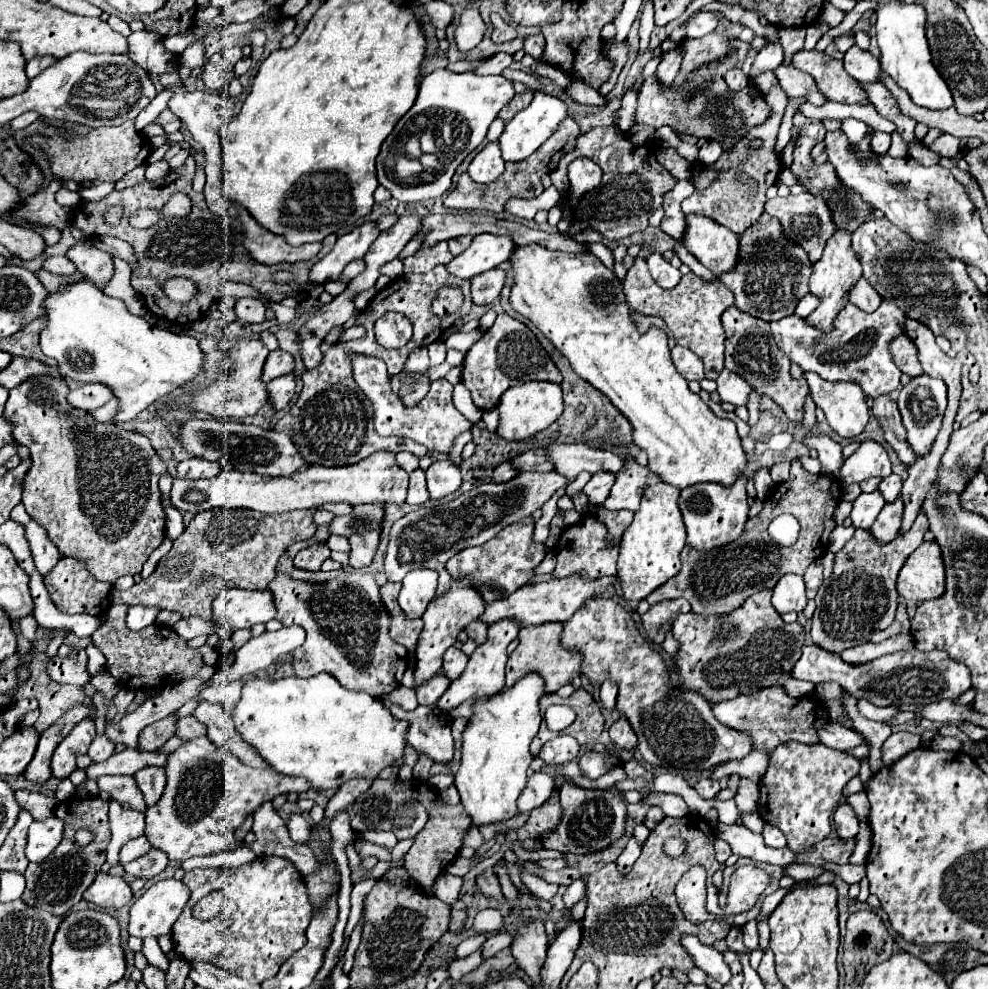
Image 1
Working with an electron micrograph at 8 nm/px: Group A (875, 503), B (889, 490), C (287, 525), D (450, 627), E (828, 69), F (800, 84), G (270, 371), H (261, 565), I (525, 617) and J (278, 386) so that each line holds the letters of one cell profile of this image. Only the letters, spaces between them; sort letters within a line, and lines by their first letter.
A
B
C H
D
E
F
G
I
J

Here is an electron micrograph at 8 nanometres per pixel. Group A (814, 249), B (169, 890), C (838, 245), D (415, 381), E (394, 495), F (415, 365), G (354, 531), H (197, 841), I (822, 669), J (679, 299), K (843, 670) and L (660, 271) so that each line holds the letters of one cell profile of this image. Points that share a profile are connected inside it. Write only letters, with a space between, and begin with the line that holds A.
A
B
C
D
E
F
G
H
I K
J
L

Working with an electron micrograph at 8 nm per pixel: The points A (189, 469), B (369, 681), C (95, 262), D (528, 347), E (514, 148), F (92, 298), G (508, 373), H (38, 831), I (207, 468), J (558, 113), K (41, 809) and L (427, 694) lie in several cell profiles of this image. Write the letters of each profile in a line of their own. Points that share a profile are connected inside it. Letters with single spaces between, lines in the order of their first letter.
A I
B
C
D G
E J
F
H
K
L

